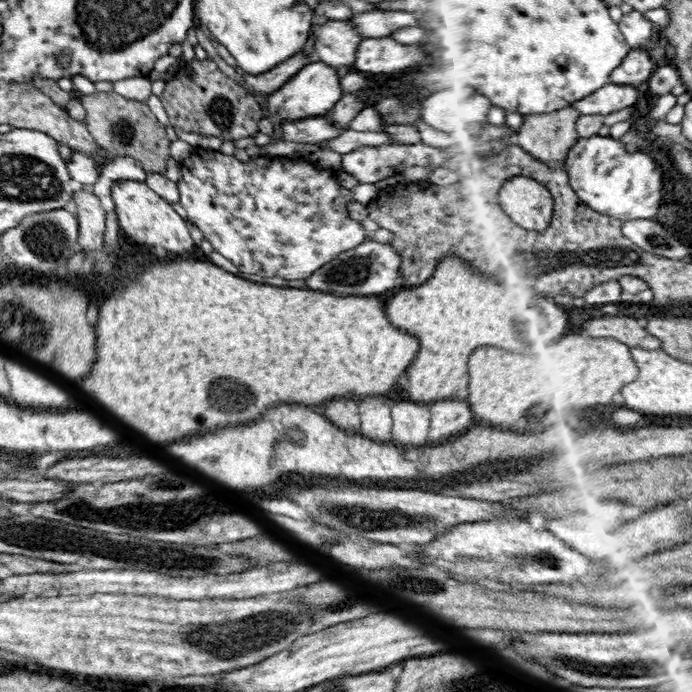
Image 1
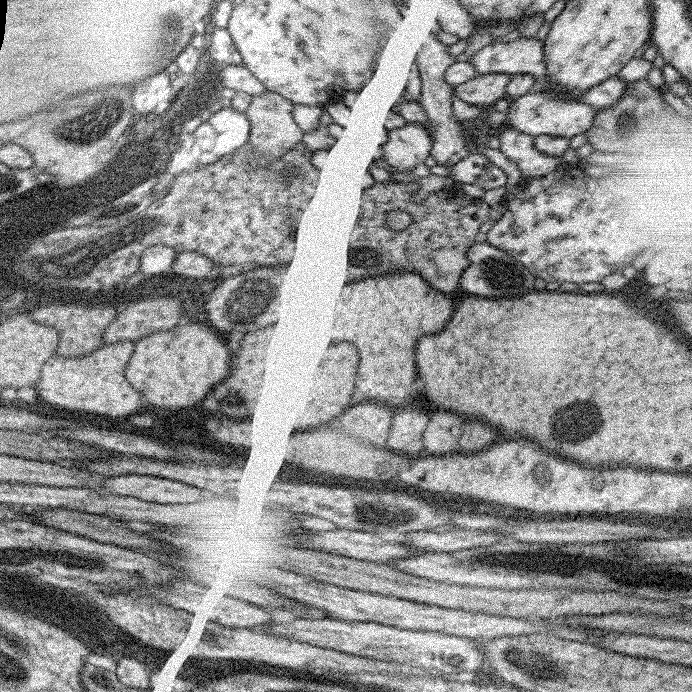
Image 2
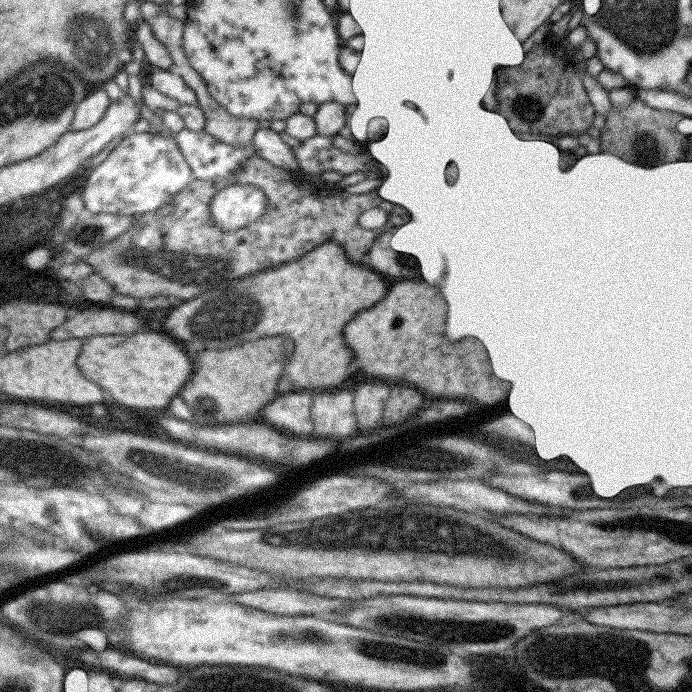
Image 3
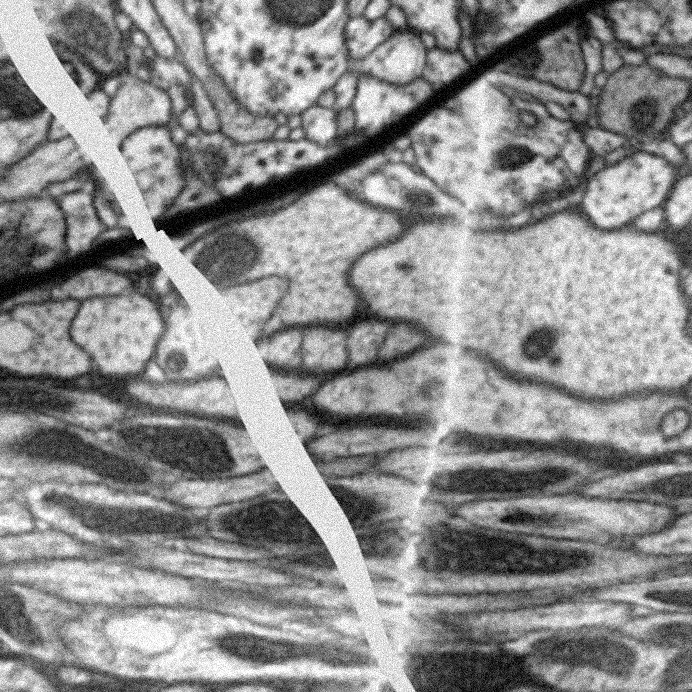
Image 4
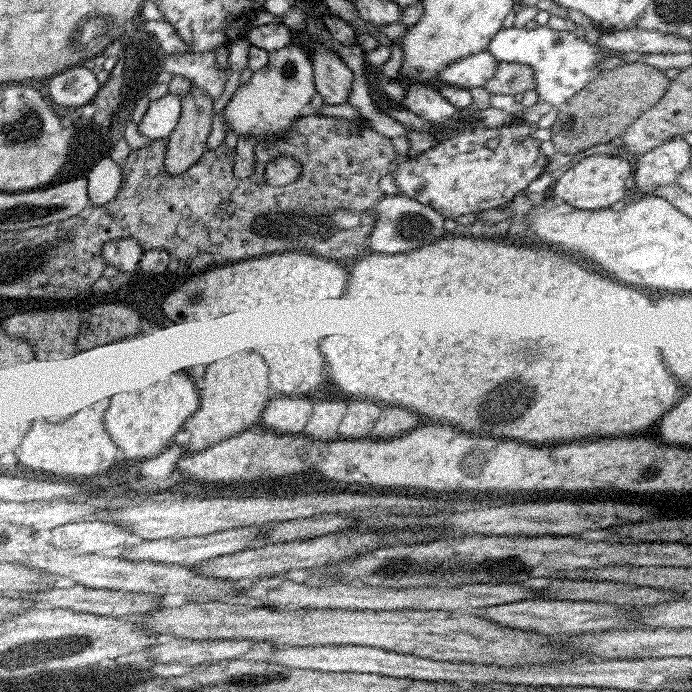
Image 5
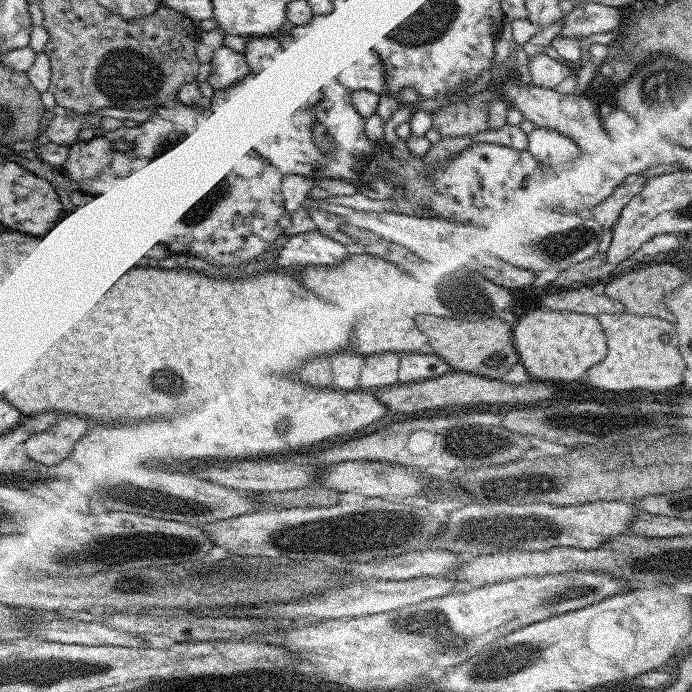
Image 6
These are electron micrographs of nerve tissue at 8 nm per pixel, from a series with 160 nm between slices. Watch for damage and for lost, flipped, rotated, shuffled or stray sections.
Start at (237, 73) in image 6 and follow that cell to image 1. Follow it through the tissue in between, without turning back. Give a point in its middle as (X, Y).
(318, 130)

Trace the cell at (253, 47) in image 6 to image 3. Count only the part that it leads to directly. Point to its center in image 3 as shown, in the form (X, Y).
(257, 35)

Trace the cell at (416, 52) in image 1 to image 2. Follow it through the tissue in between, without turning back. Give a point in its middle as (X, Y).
(486, 90)

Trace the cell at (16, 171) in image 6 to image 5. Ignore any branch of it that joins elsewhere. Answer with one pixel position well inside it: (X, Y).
(597, 181)

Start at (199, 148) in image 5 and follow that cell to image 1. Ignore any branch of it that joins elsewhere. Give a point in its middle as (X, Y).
(547, 138)

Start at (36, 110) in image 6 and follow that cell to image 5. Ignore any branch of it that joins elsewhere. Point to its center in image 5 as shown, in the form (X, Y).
(605, 106)

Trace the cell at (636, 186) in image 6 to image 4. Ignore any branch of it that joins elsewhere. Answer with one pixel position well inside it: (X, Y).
(84, 225)

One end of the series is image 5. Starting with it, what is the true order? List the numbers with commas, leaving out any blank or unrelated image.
5, 2, 1, 3, 4, 6

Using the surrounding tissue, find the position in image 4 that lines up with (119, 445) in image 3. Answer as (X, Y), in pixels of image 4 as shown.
(101, 426)

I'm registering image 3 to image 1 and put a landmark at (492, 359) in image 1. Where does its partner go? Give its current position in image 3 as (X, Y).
(259, 362)

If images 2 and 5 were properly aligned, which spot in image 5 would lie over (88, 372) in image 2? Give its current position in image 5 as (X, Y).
(68, 422)

